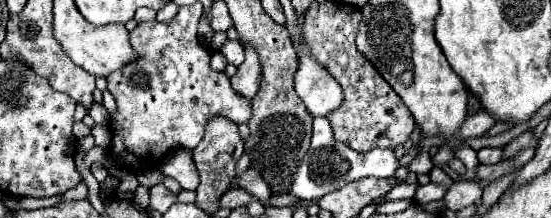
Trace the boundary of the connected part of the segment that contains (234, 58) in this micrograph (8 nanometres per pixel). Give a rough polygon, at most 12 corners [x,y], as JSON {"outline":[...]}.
{"outline":[[241,42],[223,44],[221,52],[227,62],[239,66],[243,62]]}

